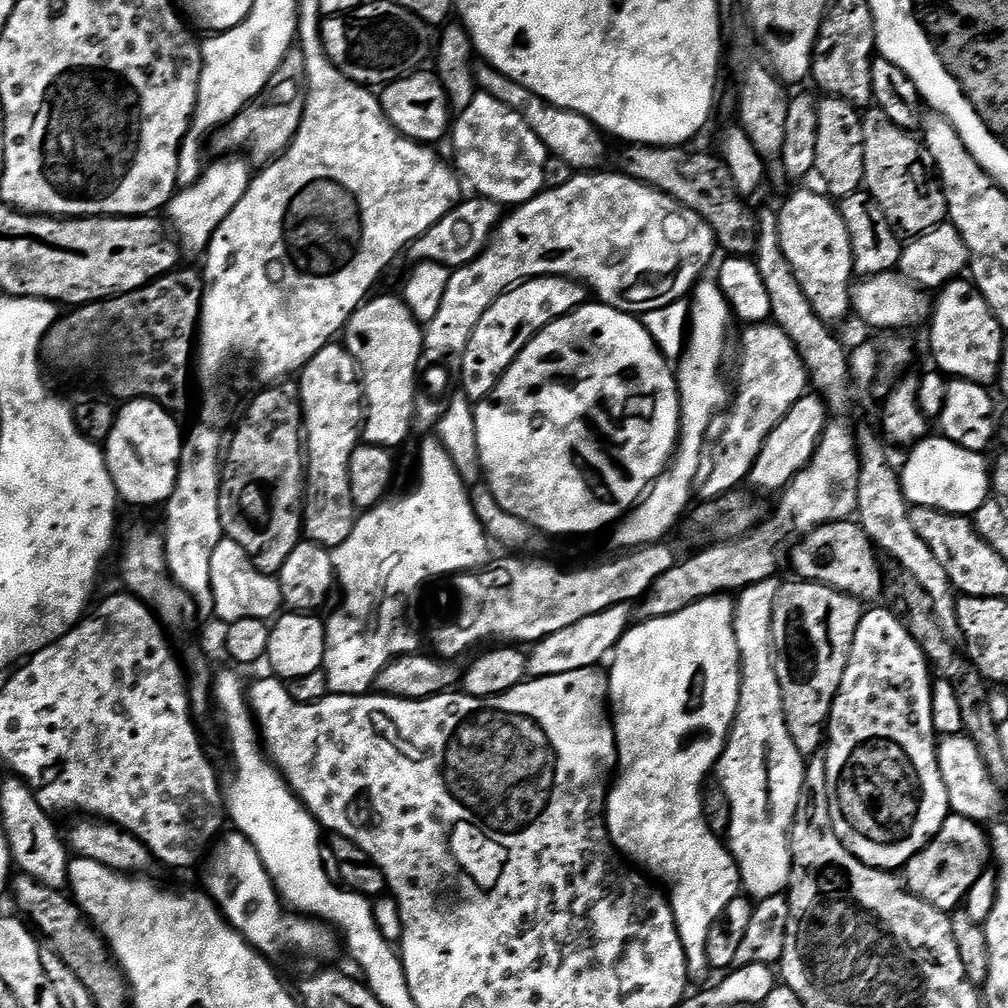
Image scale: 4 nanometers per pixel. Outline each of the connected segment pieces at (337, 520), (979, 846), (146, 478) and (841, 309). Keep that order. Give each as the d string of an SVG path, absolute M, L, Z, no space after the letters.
M333 342L326 345L322 350L318 350L318 354L314 354L314 358L310 358L310 362L305 366L305 368L300 369L298 373L298 381L300 380L300 404L304 407L304 430L302 426L303 435L306 437L306 475L307 475L307 495L306 495L306 523L304 525L303 535L307 537L311 543L321 544L323 548L327 548L329 550L336 549L338 546L342 545L342 542L346 541L346 538L350 537L350 532L354 530L354 526L356 524L356 519L358 517L358 509L356 503L350 498L350 474L348 473L348 467L350 466L350 454L354 454L354 450L356 449L357 444L361 443L362 440L362 425L364 422L364 417L366 415L366 405L364 402L364 390L361 384L360 379L360 369L356 367L356 360L351 354L348 353L348 349L344 347L343 343Z
M949 814L942 830L902 869L902 879L908 891L949 914L965 903L969 890L990 864L990 836L981 821Z
M130 400L127 401L127 403L125 403L123 407L119 409L119 411L117 411L114 426L110 430L110 434L103 441L102 447L104 450L104 461L106 461L108 464L108 469L110 470L110 478L116 487L117 497L119 497L123 503L125 500L125 502L128 504L157 504L157 506L160 506L167 502L167 500L170 498L170 494L176 488L176 479L180 473L180 452L184 449L182 432L180 436L180 428L178 425L176 425L176 420L177 417L173 415L173 413L169 412L168 409L156 403L155 400Z
M796 192L778 208L778 215L782 250L798 282L802 282L806 298L810 298L810 306L814 306L818 318L835 325L835 320L849 315L854 287L850 234L839 207L827 195Z

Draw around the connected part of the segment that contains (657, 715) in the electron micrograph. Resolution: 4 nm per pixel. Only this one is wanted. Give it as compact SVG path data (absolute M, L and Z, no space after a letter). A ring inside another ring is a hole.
M725 594L694 602L694 606L686 606L686 610L678 610L678 614L670 614L666 618L654 618L633 623L624 633L623 638L616 643L614 655L611 657L611 660L613 659L612 672L607 673L608 699L611 704L610 715L612 729L616 731L616 755L618 757L618 775L608 789L606 809L608 833L612 839L612 845L621 857L627 858L637 869L643 870L649 877L655 878L666 889L666 895L671 903L672 913L678 926L678 938L682 938L682 950L686 954L688 979L693 985L700 984L696 986L704 986L709 983L710 969L706 958L706 942L710 938L710 930L714 926L714 922L718 922L722 910L726 910L726 906L730 906L730 902L737 899L742 888L736 860L728 851L725 841L710 830L702 806L704 797L702 789L709 779L707 776L713 775L716 765L720 763L720 756L728 745L728 735L732 732L732 723L736 720L736 711L740 701L740 651L734 634L735 617L736 606L733 597Z

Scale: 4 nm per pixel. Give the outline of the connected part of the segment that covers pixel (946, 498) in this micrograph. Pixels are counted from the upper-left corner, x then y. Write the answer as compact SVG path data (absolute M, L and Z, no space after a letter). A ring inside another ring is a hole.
M936 434L911 449L904 469L899 469L904 499L917 508L937 508L955 516L971 517L990 498L990 464L979 452L962 450Z

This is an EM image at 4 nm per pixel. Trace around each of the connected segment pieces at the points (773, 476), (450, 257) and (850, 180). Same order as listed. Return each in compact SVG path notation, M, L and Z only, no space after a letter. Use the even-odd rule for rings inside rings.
M806 394L803 396L788 411L786 418L782 418L782 422L778 422L776 429L766 438L766 442L752 467L752 473L748 476L747 483L753 484L757 488L757 490L755 489L757 493L773 492L773 494L779 494L783 492L788 483L812 460L812 456L820 444L820 438L830 423L828 415L830 415L830 409L819 395Z
M461 199L456 207L450 209L434 226L430 226L430 230L426 230L426 234L422 234L413 244L408 245L407 255L412 255L413 261L416 262L429 260L435 264L447 264L452 270L474 262L474 258L478 258L478 254L482 254L482 250L488 245L502 219L501 205L493 200L475 199Z
M837 96L821 99L818 110L818 158L815 175L825 184L827 195L843 198L861 191L864 182L864 121L852 104Z

